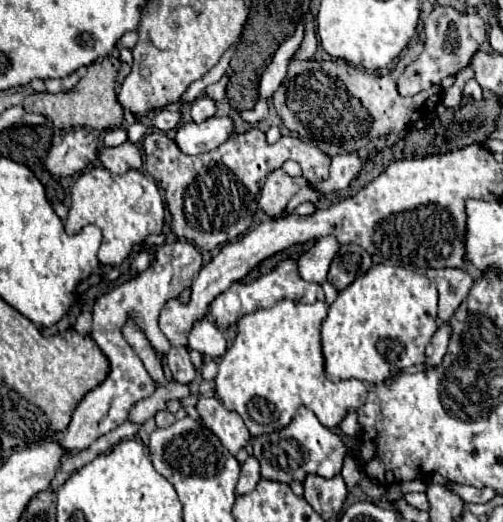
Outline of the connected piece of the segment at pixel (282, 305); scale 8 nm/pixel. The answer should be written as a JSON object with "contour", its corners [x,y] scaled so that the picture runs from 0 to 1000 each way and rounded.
{"contour":[[[557,577],[541,592],[513,592],[473,615],[473,642],[461,665],[437,684],[429,757],[453,787],[469,787],[501,837],[565,822],[588,784],[606,776],[650,820],[672,818],[692,787],[728,768],[728,738],[712,726],[664,734],[644,715],[636,623],[652,588],[640,577],[620,584]]]}

